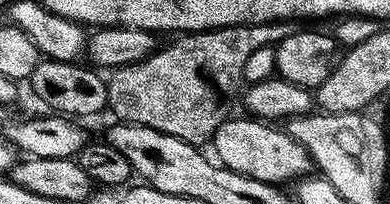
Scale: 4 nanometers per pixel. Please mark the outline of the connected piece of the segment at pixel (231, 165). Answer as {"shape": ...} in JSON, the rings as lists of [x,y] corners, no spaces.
{"shape":[[[232,115],[221,127],[217,127],[213,138],[214,156],[226,169],[261,179],[270,185],[286,186],[286,181],[294,182],[312,172],[313,162],[307,153],[306,144],[293,139],[282,128],[274,124],[252,119],[250,116]]]}

